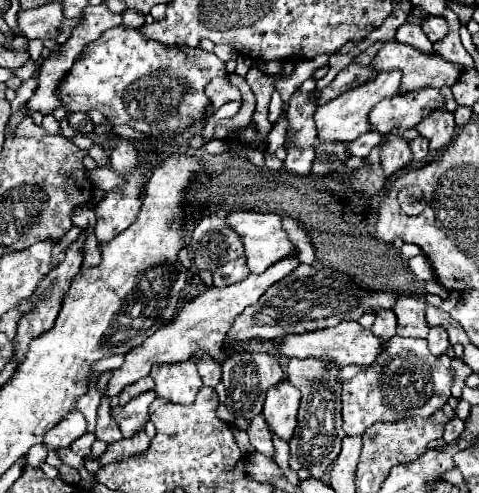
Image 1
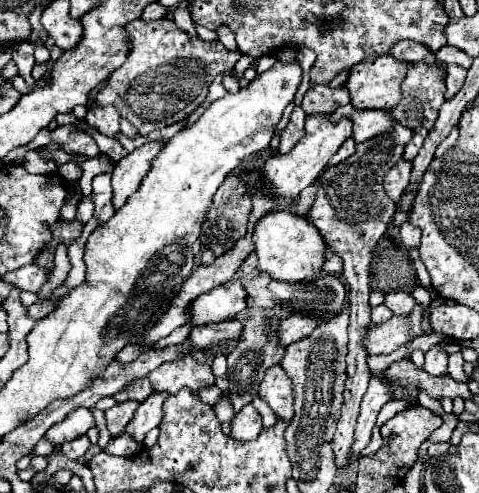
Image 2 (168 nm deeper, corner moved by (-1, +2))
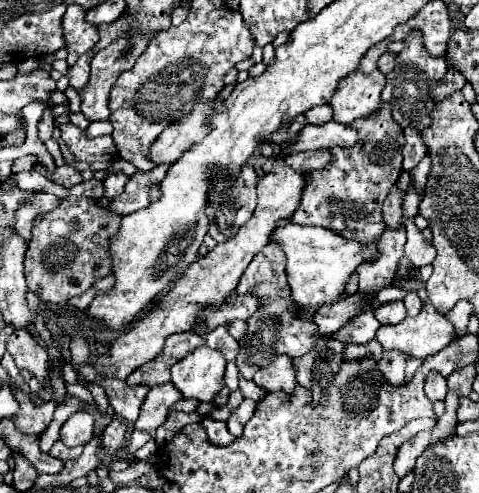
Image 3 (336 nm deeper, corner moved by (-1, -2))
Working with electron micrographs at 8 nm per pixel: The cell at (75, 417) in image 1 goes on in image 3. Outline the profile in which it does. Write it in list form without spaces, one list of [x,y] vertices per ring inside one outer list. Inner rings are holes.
[[[74,412],[60,428],[60,440],[66,446],[88,444],[94,436],[94,416],[90,412]]]

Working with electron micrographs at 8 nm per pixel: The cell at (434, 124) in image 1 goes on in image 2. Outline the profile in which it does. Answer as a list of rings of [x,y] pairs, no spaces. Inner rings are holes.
[[[412,62],[408,72],[406,72],[406,78],[404,78],[404,84],[402,84],[402,100],[400,104],[396,104],[392,108],[392,118],[396,122],[400,122],[402,126],[406,128],[418,128],[418,126],[424,126],[424,128],[432,128],[434,122],[436,122],[436,116],[438,116],[438,110],[440,106],[444,104],[444,64],[428,64],[428,62]]]

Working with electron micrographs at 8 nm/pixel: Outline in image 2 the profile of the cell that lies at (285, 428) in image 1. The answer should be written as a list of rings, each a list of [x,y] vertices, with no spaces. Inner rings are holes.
[[[280,364],[266,370],[264,380],[260,382],[260,396],[268,402],[274,414],[282,420],[292,420],[294,416],[294,390],[292,380]]]

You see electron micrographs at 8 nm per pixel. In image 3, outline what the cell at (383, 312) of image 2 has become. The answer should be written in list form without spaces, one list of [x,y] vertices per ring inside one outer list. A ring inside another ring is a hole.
[[[366,310],[360,316],[356,316],[352,322],[348,322],[344,328],[340,328],[338,332],[334,332],[334,336],[338,340],[344,340],[344,342],[364,344],[364,342],[374,340],[378,328],[380,328],[380,322],[376,320],[374,312]]]

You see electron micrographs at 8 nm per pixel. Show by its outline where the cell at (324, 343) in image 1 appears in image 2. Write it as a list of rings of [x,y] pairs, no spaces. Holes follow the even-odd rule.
[[[416,304],[414,310],[406,318],[392,316],[388,322],[368,328],[368,336],[364,336],[364,344],[370,354],[390,354],[404,346],[408,340],[422,336],[422,320],[428,306]]]

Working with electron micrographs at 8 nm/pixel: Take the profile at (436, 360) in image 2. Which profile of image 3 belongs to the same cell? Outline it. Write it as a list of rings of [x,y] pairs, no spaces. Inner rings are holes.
[[[430,372],[428,374],[428,380],[424,384],[424,392],[428,396],[430,402],[436,402],[436,400],[444,400],[446,398],[446,378],[444,376],[438,376],[438,372]]]

